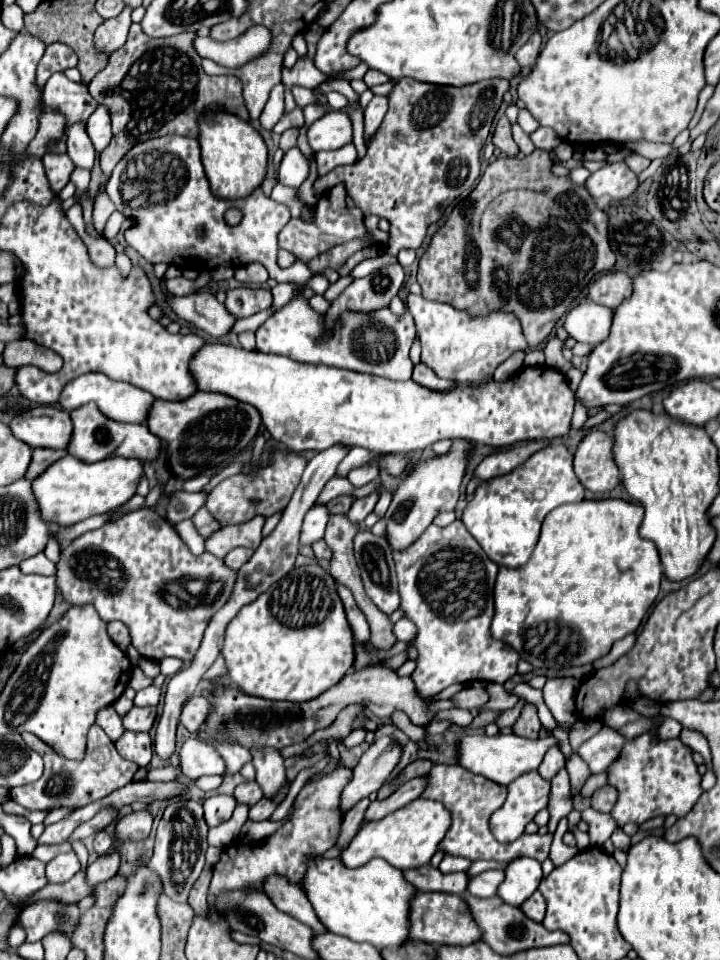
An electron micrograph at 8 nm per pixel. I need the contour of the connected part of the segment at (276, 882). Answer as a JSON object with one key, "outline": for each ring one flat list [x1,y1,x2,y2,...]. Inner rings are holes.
{"outline":[[268,879,268,893,270,893,272,903,280,911,284,911,290,917,294,917,294,919,302,921,304,925,312,927,312,931,318,933,318,935,328,933,328,929,316,917,316,913,312,909,312,903,308,901,306,893,298,885,284,883,284,879]]}

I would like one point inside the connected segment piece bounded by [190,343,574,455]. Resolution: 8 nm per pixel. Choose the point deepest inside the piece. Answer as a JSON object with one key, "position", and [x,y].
{"position":[305,407]}

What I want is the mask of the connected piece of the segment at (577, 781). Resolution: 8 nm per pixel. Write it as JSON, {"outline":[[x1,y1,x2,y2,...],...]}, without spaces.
{"outline":[[573,754,566,758,565,768,569,774,572,796,580,793,586,780,591,775,586,762,578,755]]}

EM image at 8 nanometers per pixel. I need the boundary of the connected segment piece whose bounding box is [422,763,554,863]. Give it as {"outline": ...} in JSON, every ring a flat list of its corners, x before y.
{"outline":[[448,763,434,765,432,771,426,775,426,787,422,791,424,799,434,799,444,803,444,807,450,811,452,815,452,825,448,829,448,833,444,835,444,839,440,841,438,849,444,851,446,855,454,855,454,857,466,857,470,861,498,861,498,863,510,863,516,857,532,857,536,861,544,861,548,859,550,853,550,845,552,845,553,833,524,833,522,837,518,837,512,843,498,843,494,839,494,835,488,829,488,819,490,815,502,807,504,799,506,799,508,787,494,783,482,775,476,775,468,769,464,769,462,765,448,765]]}

